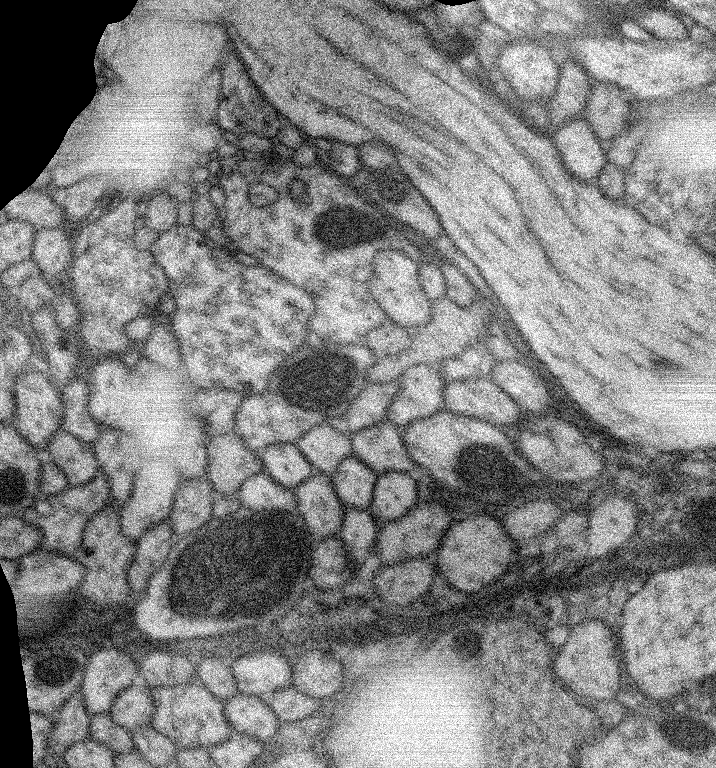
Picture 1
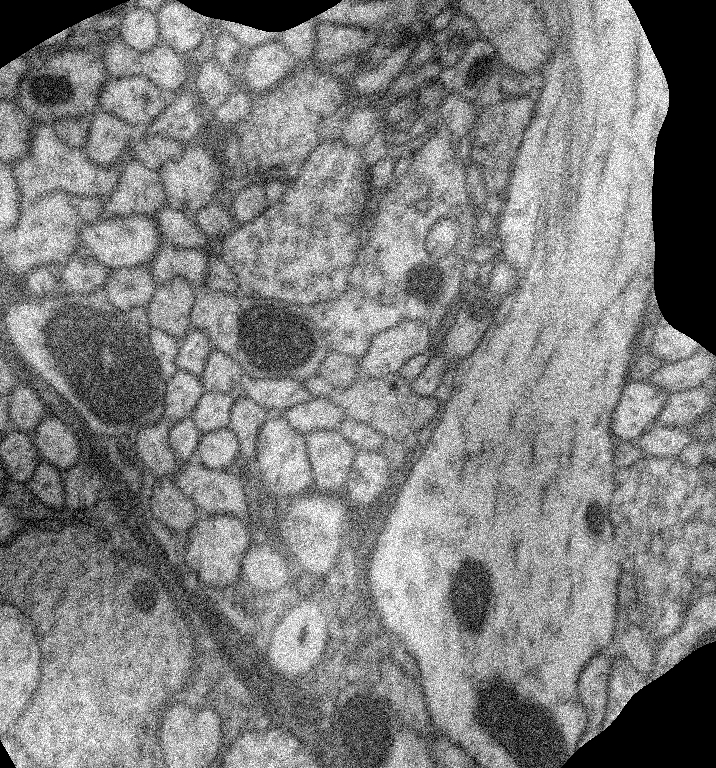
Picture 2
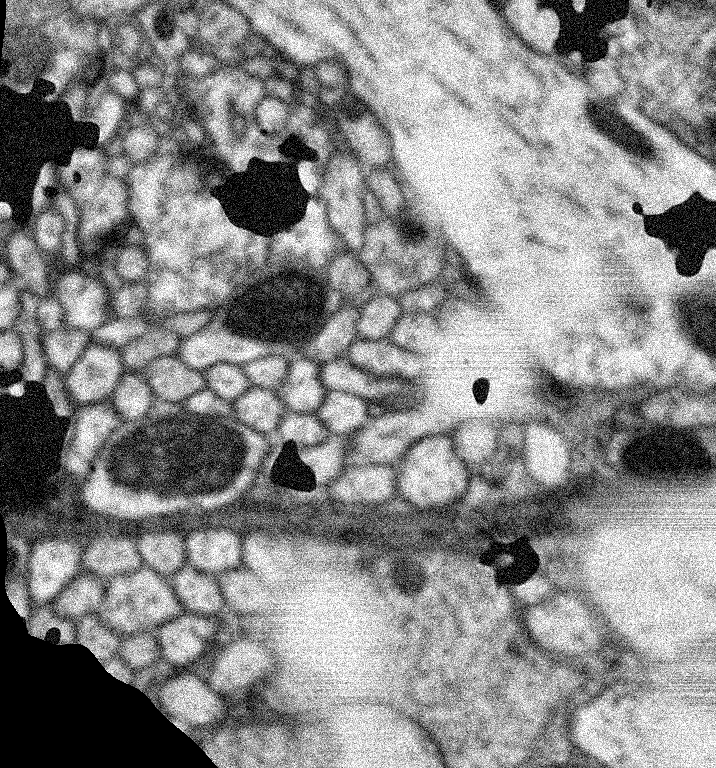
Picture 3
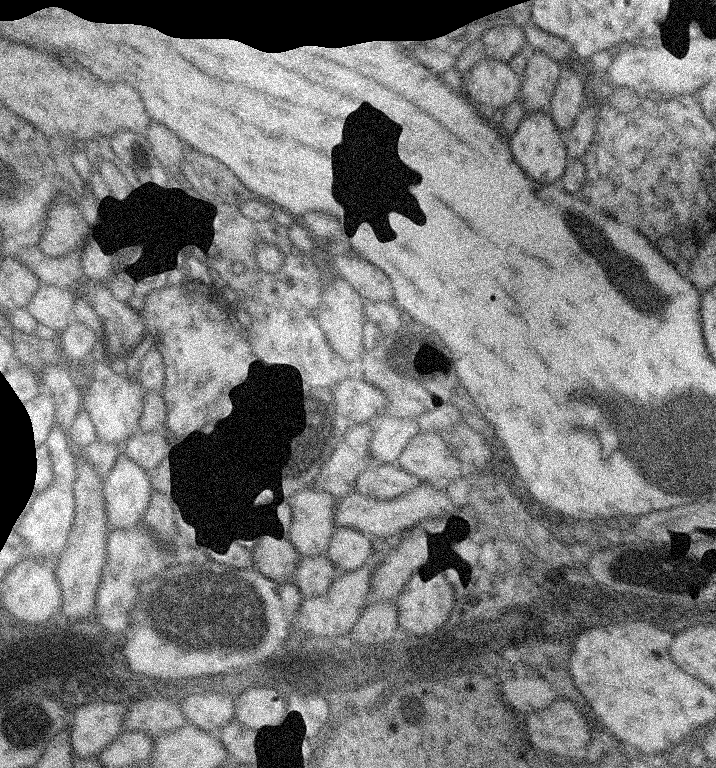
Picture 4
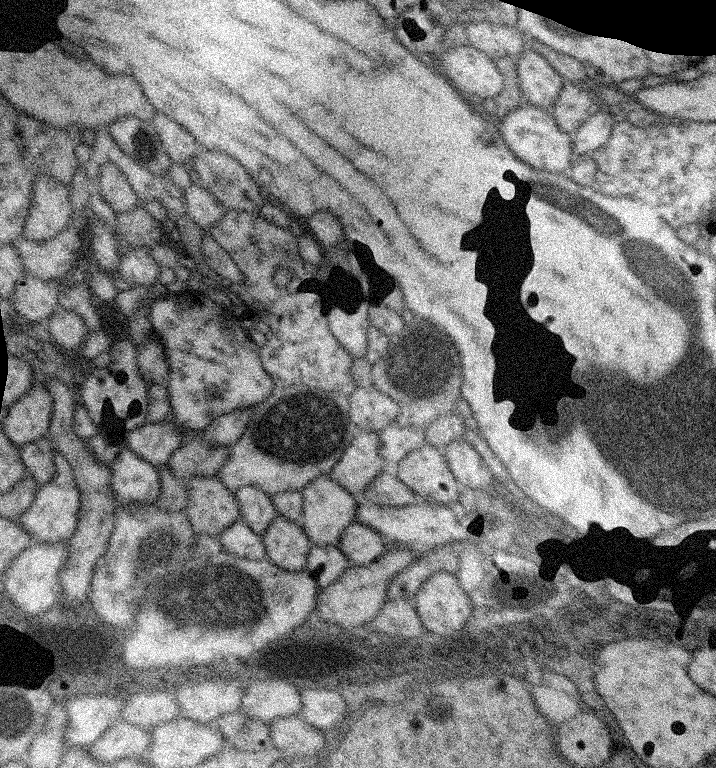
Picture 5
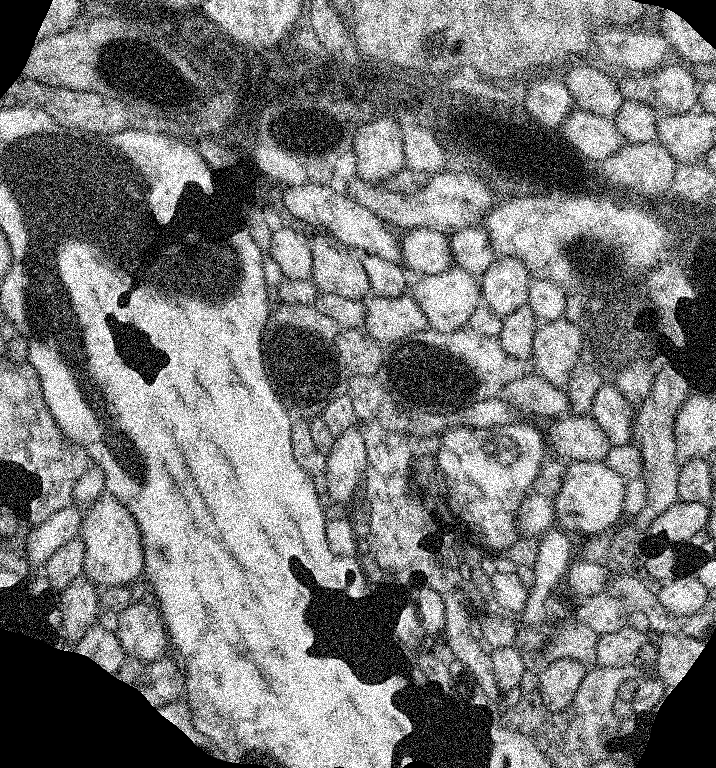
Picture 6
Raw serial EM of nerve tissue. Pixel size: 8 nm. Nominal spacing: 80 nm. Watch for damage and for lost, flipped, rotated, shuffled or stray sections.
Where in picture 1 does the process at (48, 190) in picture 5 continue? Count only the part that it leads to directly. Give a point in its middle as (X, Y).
(82, 197)

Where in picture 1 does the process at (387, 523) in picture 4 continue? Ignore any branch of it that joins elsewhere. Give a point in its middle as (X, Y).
(382, 446)

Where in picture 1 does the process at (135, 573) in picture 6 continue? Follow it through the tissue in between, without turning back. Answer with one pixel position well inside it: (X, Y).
(585, 155)

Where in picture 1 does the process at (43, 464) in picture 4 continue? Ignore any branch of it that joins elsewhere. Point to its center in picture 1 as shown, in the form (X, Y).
(77, 459)

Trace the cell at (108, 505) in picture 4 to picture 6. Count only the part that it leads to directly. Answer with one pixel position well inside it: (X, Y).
(612, 412)

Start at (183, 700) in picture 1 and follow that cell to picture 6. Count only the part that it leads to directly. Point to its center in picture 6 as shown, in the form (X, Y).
(690, 136)

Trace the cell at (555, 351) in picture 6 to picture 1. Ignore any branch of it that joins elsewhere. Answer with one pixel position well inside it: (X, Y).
(231, 465)

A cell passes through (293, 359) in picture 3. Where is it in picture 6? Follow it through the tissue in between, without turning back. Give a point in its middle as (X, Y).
(446, 302)

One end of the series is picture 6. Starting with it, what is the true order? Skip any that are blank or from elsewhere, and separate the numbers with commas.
6, 5, 4, 3, 2, 1

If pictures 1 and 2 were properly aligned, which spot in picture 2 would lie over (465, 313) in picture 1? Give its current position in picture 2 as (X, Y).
(403, 404)

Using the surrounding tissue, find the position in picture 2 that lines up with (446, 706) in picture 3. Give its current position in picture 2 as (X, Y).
(72, 695)

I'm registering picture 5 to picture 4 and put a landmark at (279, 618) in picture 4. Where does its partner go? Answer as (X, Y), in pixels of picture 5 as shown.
(284, 609)

